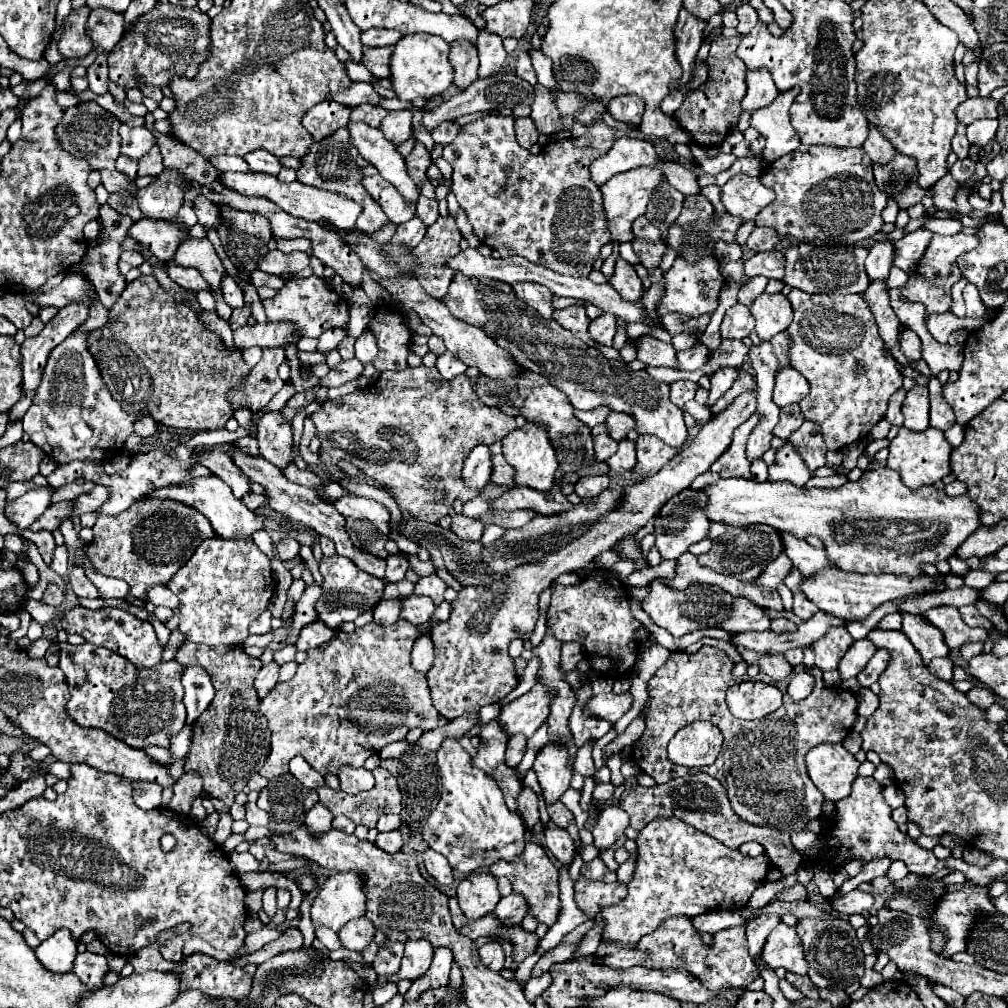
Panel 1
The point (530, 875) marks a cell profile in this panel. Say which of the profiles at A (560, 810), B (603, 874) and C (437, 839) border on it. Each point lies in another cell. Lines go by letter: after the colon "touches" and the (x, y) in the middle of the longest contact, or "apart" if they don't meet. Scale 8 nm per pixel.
A: apart
B: apart
C: touches (509, 860)

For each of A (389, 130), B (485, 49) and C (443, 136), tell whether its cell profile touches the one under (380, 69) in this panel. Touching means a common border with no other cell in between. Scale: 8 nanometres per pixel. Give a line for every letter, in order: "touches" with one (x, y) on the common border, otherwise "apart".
A: apart
B: apart
C: apart

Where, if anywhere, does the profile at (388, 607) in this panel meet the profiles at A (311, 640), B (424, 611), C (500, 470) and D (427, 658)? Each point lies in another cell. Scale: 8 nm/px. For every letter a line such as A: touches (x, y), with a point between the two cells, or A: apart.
A: apart
B: touches (400, 606)
C: apart
D: apart

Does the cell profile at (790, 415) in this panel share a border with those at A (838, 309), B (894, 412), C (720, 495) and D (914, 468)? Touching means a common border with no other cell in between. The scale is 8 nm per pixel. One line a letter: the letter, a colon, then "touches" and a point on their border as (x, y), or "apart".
A: touches (800, 411)
B: apart
C: apart
D: apart

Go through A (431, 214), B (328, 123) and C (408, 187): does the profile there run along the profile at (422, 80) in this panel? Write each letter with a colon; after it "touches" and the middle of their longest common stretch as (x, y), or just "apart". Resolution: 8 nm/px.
A: apart
B: apart
C: apart

